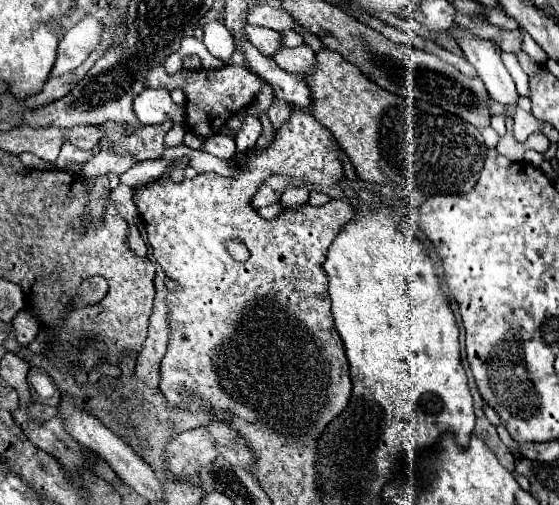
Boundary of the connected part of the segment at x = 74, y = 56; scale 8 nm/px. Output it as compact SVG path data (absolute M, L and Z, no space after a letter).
M84 17L78 25L66 31L62 41L58 43L58 55L50 71L50 79L74 71L100 41L100 31L102 23L94 17Z

